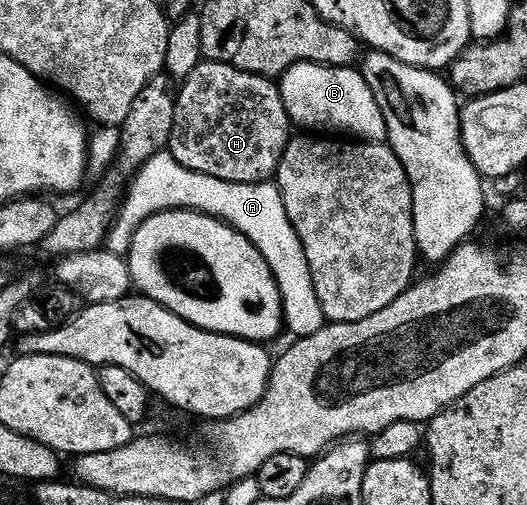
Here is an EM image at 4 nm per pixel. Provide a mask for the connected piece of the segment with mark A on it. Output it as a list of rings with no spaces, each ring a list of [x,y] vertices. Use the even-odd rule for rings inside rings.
[[[275,181],[216,182],[214,188],[217,194],[208,194],[204,198],[203,205],[207,213],[213,214],[215,218],[221,218],[238,232],[242,232],[252,241],[254,248],[262,252],[278,284],[282,304],[282,322],[286,330],[289,330],[296,338],[305,338],[318,332],[322,324],[318,296],[314,292],[310,268],[300,237],[294,232],[286,216],[286,208],[282,204],[282,196],[278,192]]]

